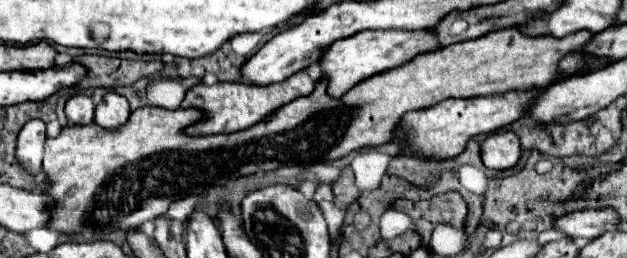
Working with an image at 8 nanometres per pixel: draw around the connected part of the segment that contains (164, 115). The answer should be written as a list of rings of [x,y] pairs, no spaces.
[[[506,28],[506,30],[496,30],[496,32],[490,32],[482,38],[474,38],[474,40],[466,40],[466,42],[458,42],[458,44],[450,44],[446,48],[440,48],[440,50],[434,50],[434,52],[424,52],[424,54],[418,54],[416,58],[408,60],[406,64],[398,66],[398,68],[390,68],[386,72],[380,72],[376,76],[370,76],[362,82],[358,82],[354,88],[350,88],[342,98],[332,98],[326,94],[326,82],[318,82],[314,92],[310,96],[300,96],[296,100],[292,100],[290,104],[278,108],[274,114],[270,114],[266,120],[250,126],[248,130],[240,130],[240,132],[234,132],[234,134],[214,134],[214,136],[186,136],[182,134],[182,128],[188,126],[188,124],[194,124],[202,114],[198,110],[164,110],[164,108],[156,108],[156,106],[144,106],[144,108],[138,108],[130,114],[128,122],[122,126],[122,128],[116,128],[116,130],[106,130],[98,124],[86,124],[86,126],[66,126],[62,128],[62,132],[54,138],[46,138],[46,144],[44,144],[44,162],[42,162],[42,168],[44,168],[44,174],[46,174],[46,186],[36,186],[36,190],[42,190],[44,194],[48,194],[52,200],[54,200],[54,212],[50,212],[50,224],[48,228],[50,230],[56,230],[60,234],[80,234],[82,230],[90,230],[92,234],[108,234],[108,232],[116,232],[116,230],[122,230],[122,232],[132,232],[132,230],[138,230],[146,220],[156,220],[158,216],[164,216],[168,206],[180,198],[188,198],[188,196],[198,196],[202,194],[204,190],[212,188],[212,186],[222,186],[226,184],[228,180],[234,180],[234,178],[240,178],[240,176],[246,176],[246,174],[254,174],[258,170],[276,170],[276,168],[282,168],[282,166],[300,166],[300,168],[308,168],[312,164],[324,164],[324,162],[332,162],[336,158],[342,158],[346,154],[350,154],[352,150],[360,150],[360,148],[366,148],[366,146],[380,146],[380,144],[386,144],[388,140],[392,140],[394,136],[394,126],[398,124],[398,120],[402,118],[404,112],[410,112],[410,110],[418,110],[418,108],[430,108],[446,98],[474,98],[474,96],[498,96],[498,94],[506,94],[510,90],[532,90],[534,88],[546,88],[548,84],[552,82],[562,82],[566,80],[568,76],[562,76],[560,70],[558,70],[558,64],[560,60],[566,56],[566,54],[574,54],[578,50],[582,50],[590,40],[592,40],[592,32],[574,32],[574,34],[568,34],[564,38],[556,38],[556,36],[528,36],[524,34],[520,28]]]

